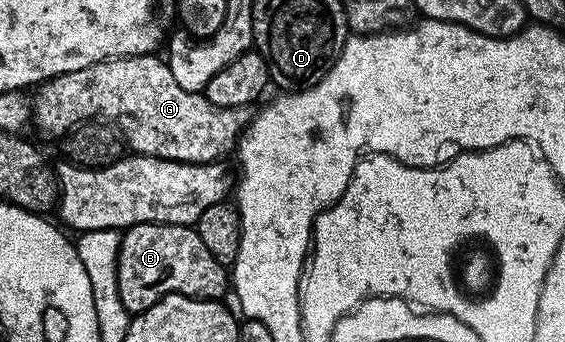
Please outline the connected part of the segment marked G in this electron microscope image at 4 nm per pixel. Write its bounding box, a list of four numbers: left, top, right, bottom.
[30,53,251,165]

